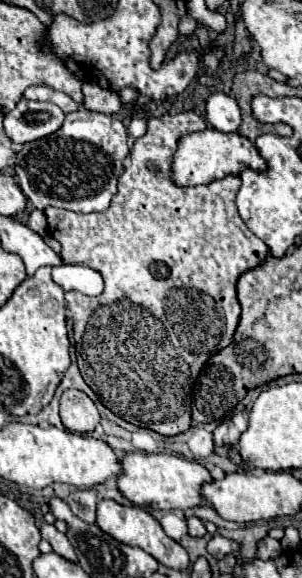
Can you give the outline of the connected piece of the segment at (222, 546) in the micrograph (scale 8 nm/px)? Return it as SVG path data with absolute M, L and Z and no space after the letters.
M215 534L215 536L209 540L207 550L209 550L209 554L215 556L215 558L223 558L225 554L235 554L237 560L239 560L239 546L237 546L235 542L223 538L221 534Z

